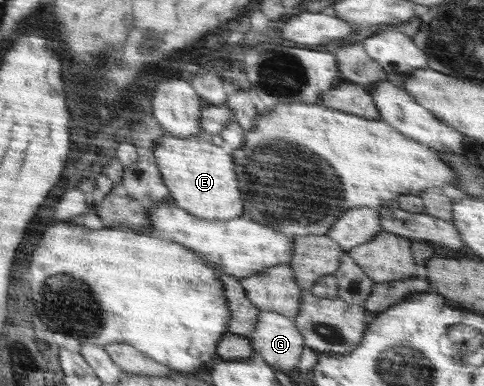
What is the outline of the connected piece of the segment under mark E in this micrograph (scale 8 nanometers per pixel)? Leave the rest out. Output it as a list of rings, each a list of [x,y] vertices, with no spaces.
[[[166,134],[152,153],[175,205],[201,219],[227,221],[243,215],[241,188],[228,148],[215,145],[204,135],[181,139]]]

